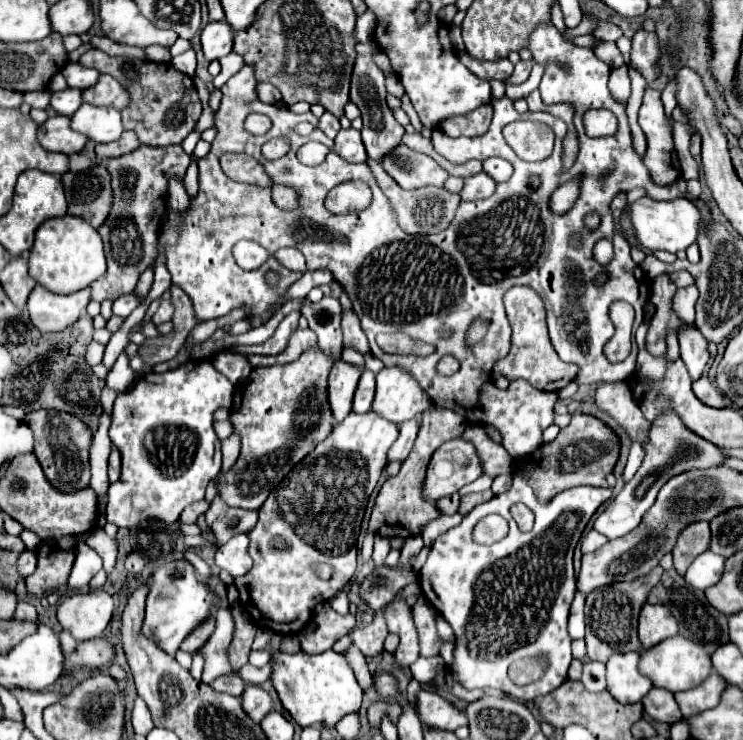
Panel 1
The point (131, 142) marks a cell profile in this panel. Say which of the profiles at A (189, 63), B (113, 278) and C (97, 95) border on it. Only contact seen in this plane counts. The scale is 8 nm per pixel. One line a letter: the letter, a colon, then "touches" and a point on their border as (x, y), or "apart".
A: apart
B: touches (123, 154)
C: apart

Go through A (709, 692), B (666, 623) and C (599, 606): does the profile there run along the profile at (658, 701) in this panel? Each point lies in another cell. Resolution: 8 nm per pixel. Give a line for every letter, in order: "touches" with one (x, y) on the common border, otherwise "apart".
A: touches (679, 706)
B: apart
C: apart

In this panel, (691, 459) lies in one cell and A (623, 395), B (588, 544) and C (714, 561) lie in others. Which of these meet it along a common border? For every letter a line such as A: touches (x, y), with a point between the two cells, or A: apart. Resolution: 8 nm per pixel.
A: touches (649, 433)
B: touches (601, 533)
C: apart

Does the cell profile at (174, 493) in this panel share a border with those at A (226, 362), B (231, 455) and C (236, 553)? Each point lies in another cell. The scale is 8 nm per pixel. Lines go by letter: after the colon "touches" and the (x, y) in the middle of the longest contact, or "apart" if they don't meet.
A: touches (221, 373)
B: touches (221, 456)
C: apart

